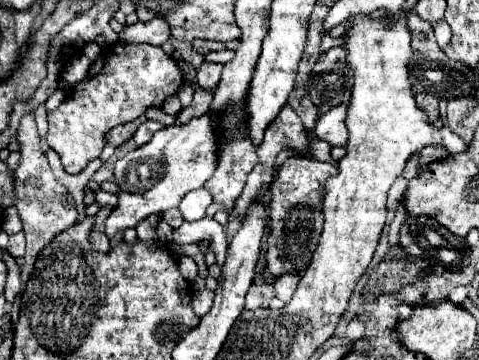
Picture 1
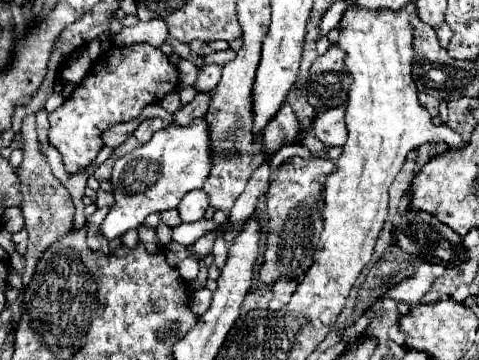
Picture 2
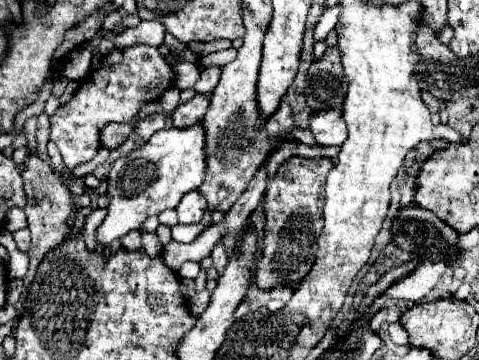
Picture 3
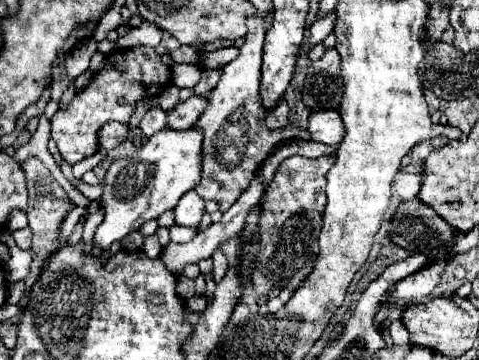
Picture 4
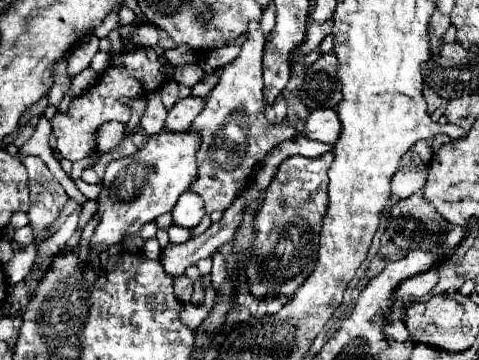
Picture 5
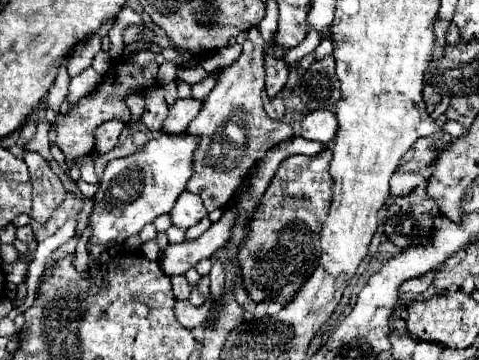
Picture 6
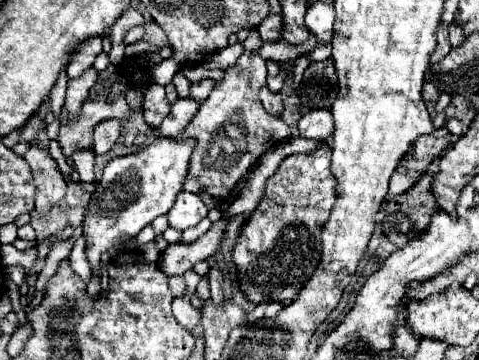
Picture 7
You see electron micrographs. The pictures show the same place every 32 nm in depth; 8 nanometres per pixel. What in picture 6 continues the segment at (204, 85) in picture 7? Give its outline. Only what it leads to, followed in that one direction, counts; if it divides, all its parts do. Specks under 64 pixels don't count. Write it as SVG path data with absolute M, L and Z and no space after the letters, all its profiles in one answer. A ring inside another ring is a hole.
M208 76L208 78L204 78L202 82L194 84L194 86L192 86L192 98L204 100L204 98L210 94L210 90L214 88L214 84L216 84L216 78L212 78L212 76Z

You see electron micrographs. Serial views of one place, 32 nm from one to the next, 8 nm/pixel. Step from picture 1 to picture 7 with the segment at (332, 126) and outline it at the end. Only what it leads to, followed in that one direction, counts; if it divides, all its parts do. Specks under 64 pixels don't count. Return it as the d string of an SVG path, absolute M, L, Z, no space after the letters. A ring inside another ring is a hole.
M310 110L298 120L298 132L302 138L326 142L332 136L332 114L328 110Z

